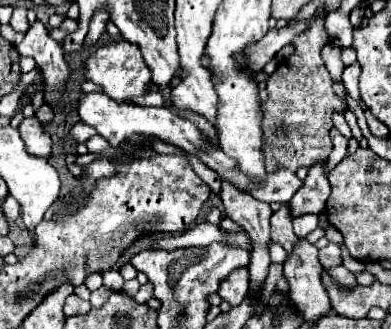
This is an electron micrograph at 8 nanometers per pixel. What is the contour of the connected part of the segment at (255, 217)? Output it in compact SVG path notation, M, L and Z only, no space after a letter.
M222 182L222 204L224 204L224 210L226 210L226 216L230 220L234 220L238 226L242 226L248 236L252 238L252 262L248 266L248 272L250 272L250 290L248 294L260 294L260 286L264 286L264 278L268 276L268 266L270 266L270 258L268 258L268 242L270 242L270 228L268 228L268 220L272 216L272 210L266 202L260 202L256 198L252 198L250 194L234 188L230 182Z

